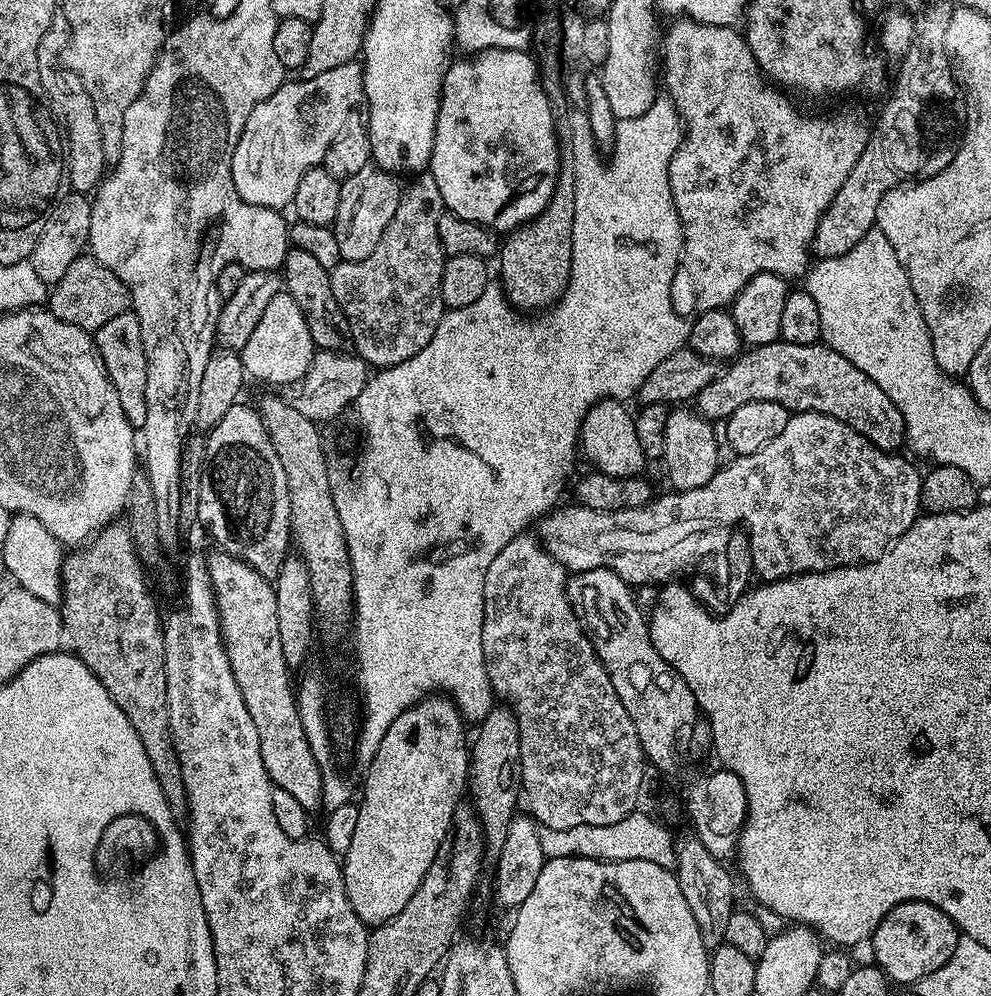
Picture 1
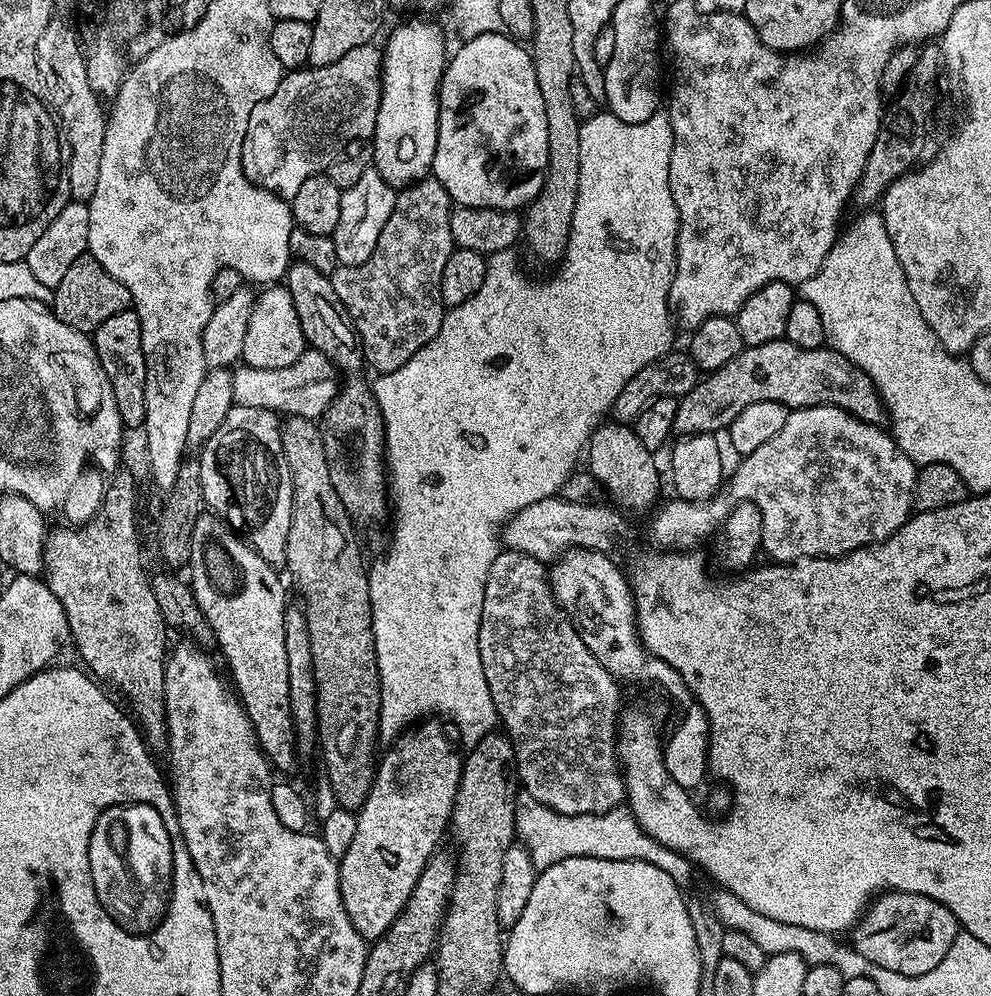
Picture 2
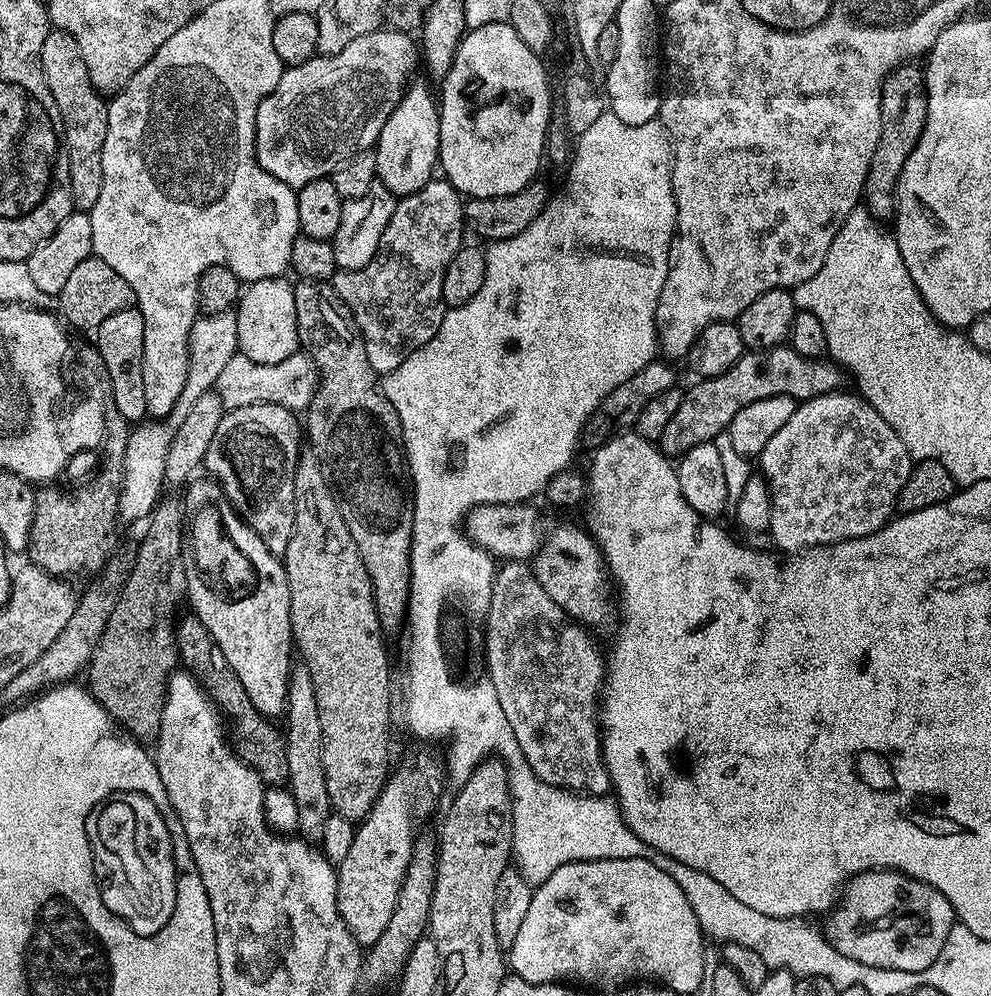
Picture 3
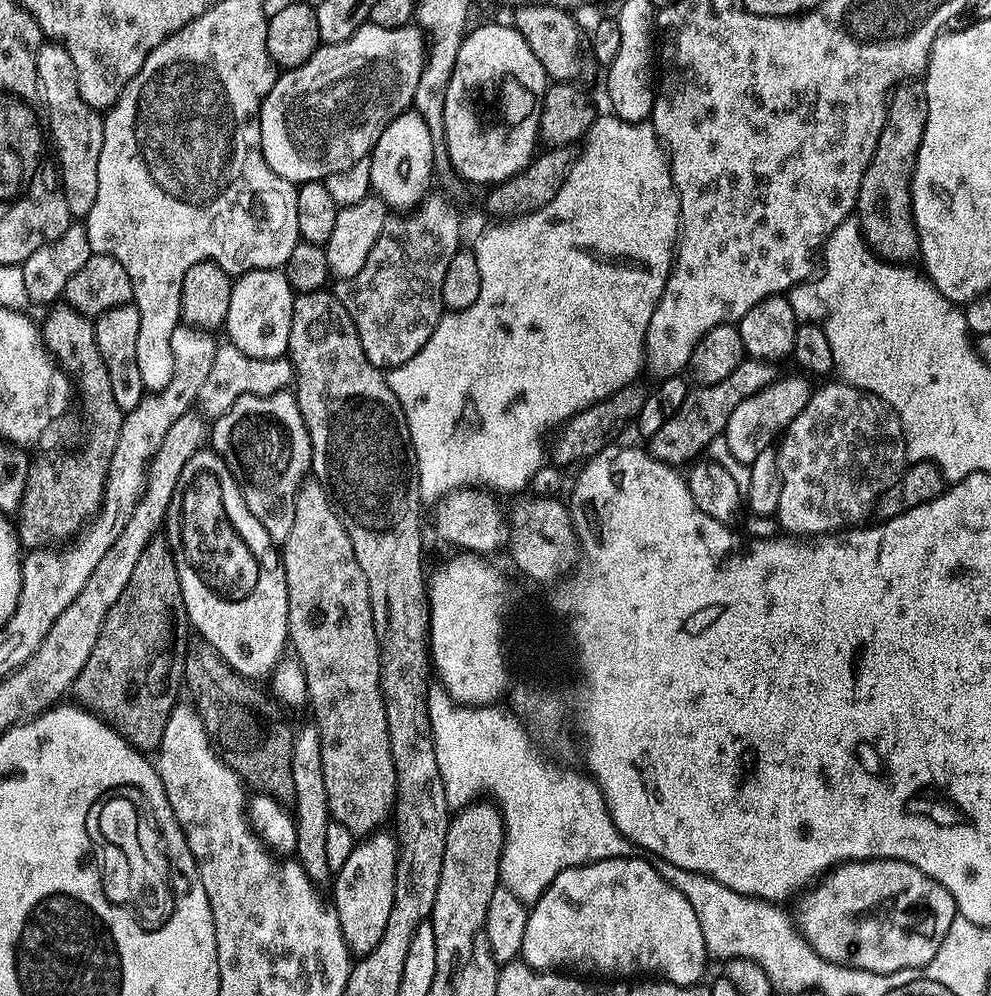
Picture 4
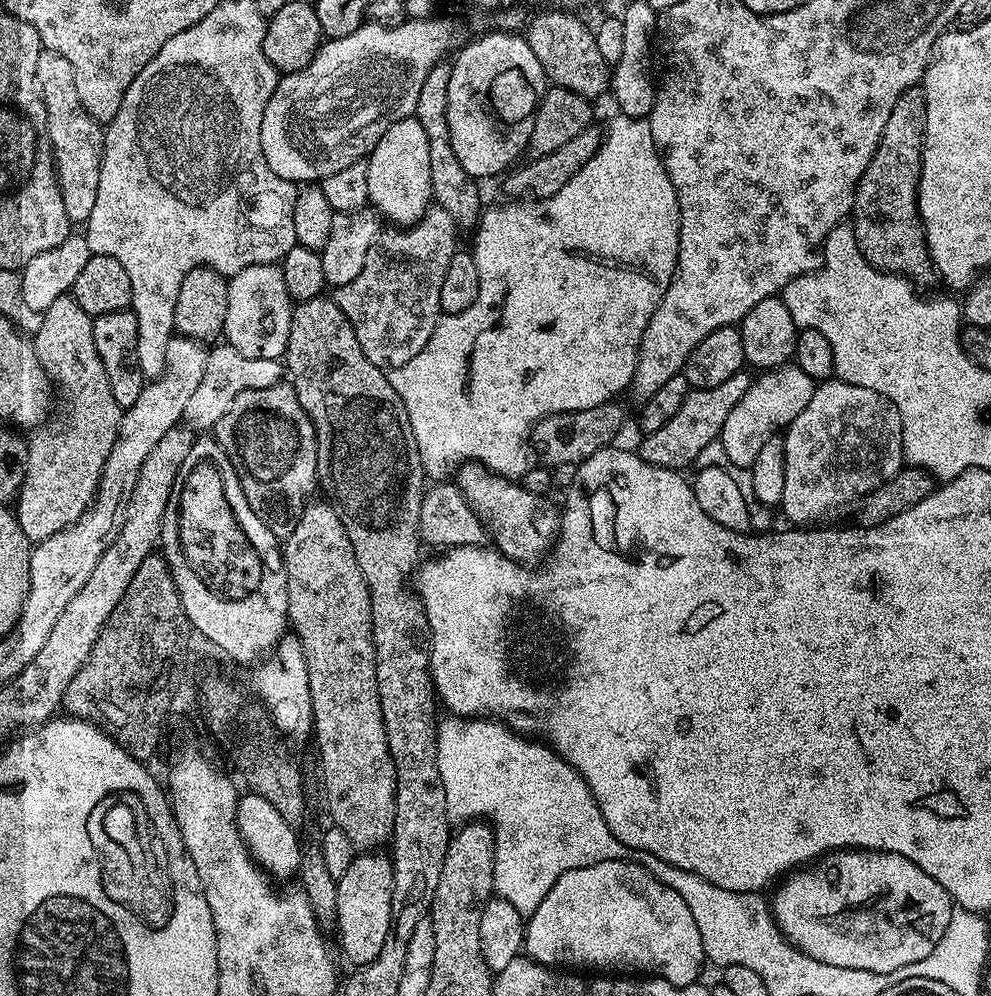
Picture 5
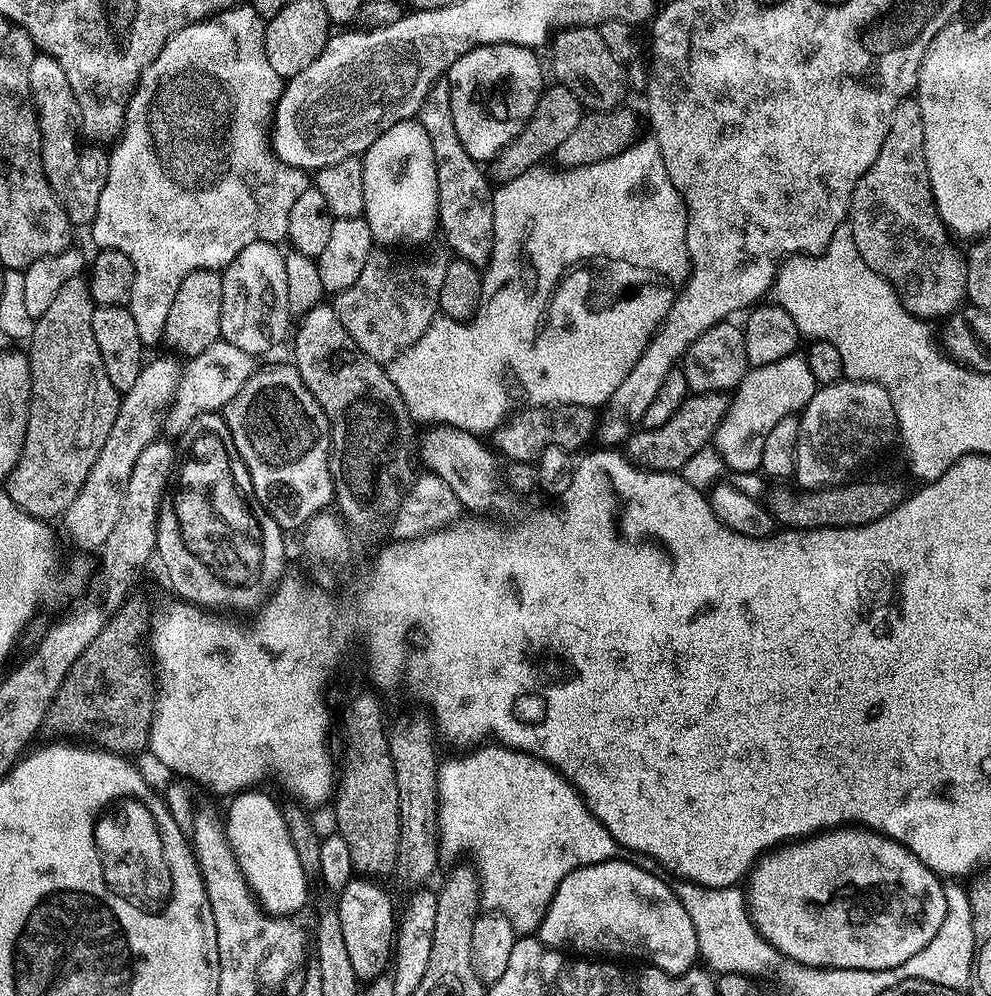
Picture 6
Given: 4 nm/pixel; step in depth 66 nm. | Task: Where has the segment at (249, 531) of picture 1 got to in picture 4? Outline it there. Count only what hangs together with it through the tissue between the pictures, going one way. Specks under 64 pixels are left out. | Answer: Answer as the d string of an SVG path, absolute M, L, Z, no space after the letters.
M285 390L269 396L238 398L230 410L215 417L210 448L223 458L246 506L250 506L250 514L266 526L273 545L284 545L290 526L294 526L296 491L312 467L310 434L295 395Z

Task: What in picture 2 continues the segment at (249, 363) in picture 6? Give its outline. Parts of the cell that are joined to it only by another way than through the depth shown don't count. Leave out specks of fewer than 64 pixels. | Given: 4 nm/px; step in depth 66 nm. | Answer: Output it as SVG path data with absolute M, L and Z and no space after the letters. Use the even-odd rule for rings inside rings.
M305 347L301 356L290 366L278 370L262 370L240 366L232 372L234 382L234 405L265 408L285 417L301 416L319 421L324 411L332 405L342 383L338 370L316 348ZM240 368L240 369L239 369ZM337 376L337 377L336 377Z

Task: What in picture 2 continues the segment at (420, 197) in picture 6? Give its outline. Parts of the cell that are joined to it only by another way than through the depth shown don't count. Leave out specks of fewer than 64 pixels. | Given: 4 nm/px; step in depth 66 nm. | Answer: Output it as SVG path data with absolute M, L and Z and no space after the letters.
M408 18L388 36L388 45L382 48L382 83L380 86L380 105L378 122L370 137L370 160L394 189L408 187L423 180L432 171L434 150L438 142L438 122L440 121L440 79L444 76L446 52L444 56L444 36L436 24L428 18Z

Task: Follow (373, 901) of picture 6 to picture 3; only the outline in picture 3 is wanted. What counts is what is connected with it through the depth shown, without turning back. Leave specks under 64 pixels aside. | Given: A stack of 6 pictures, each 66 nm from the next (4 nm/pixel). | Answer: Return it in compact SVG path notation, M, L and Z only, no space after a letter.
M420 752L389 775L370 814L357 827L350 851L336 868L338 910L357 944L370 946L386 931L410 866L412 845L418 839L418 831L412 825L412 812L420 813L425 804L434 807L444 784L446 768L441 757L439 760L432 752Z

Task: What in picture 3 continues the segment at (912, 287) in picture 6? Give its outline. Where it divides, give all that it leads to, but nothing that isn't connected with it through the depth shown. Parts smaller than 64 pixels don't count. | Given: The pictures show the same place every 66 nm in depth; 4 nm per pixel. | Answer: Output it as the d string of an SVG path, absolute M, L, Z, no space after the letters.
M901 64L887 76L882 94L882 134L878 138L878 150L870 162L870 170L864 183L863 207L871 216L891 217L896 210L896 184L900 181L902 166L916 148L918 138L924 133L928 117L928 93L924 89L923 71L916 64Z

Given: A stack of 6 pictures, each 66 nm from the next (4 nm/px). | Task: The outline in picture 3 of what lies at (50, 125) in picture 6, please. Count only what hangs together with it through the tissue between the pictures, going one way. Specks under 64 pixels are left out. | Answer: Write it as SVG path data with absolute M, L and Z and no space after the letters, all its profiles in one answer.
M52 28L48 31L46 42L42 42L40 61L44 87L50 100L52 96L51 103L62 129L62 148L68 151L66 167L73 209L91 213L94 202L98 202L98 194L102 194L102 142L106 142L108 121L105 97L90 82L86 62L82 62L82 50L78 50L78 42L74 42L66 30Z

